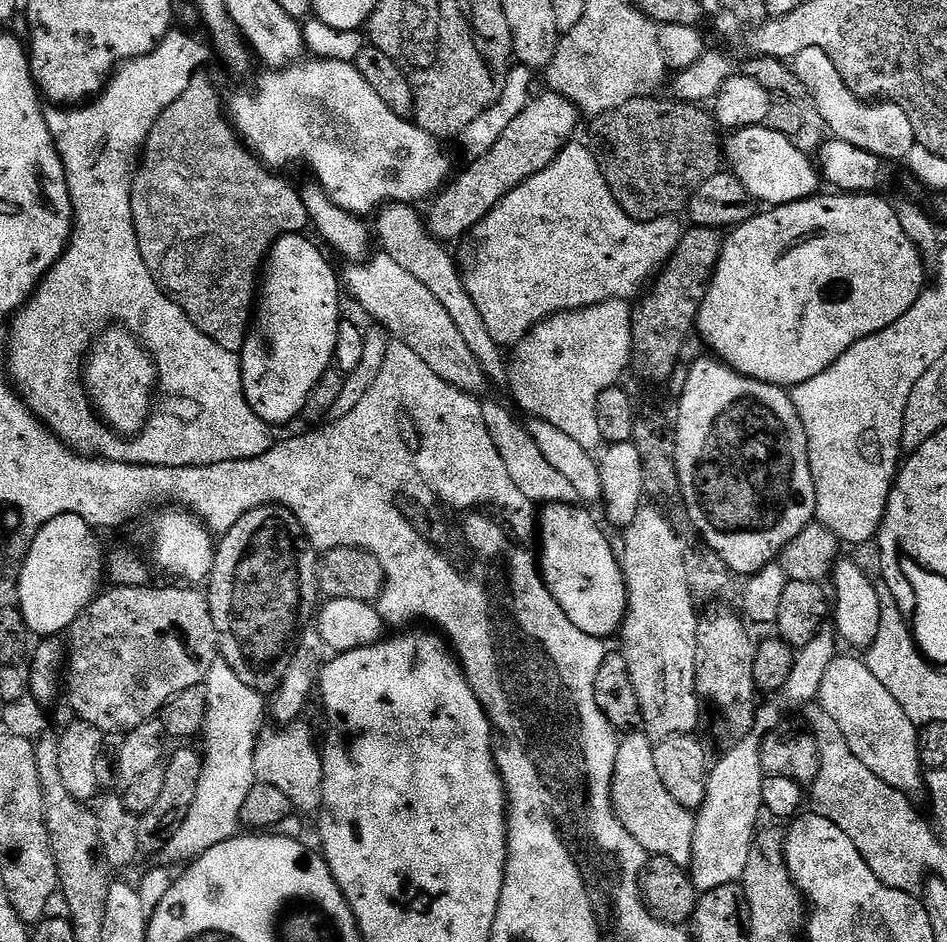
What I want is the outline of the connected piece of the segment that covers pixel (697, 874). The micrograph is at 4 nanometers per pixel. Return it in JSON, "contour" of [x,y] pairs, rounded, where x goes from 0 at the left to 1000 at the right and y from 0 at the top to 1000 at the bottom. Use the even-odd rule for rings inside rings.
{"contour":[[[804,746],[798,753],[798,765],[791,781],[785,781],[782,786],[776,787],[773,795],[761,805],[760,808],[751,812],[748,822],[748,838],[743,855],[734,863],[735,880],[733,881],[733,902],[731,903],[731,915],[729,929],[736,948],[742,949],[750,945],[758,945],[758,941],[767,941],[785,935],[788,919],[795,916],[794,895],[798,892],[798,874],[805,867],[805,834],[809,823],[803,804],[803,792],[808,781],[813,780],[818,773],[824,772],[826,761],[824,752],[819,747]]]}

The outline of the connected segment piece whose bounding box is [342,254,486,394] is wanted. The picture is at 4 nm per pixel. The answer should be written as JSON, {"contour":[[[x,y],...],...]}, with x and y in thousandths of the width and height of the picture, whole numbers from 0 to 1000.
{"contour":[[[404,270],[394,271],[392,276],[383,280],[372,278],[366,281],[367,286],[361,289],[361,297],[365,308],[373,316],[394,335],[396,343],[407,348],[410,356],[417,359],[421,364],[433,367],[467,406],[479,410],[489,416],[507,418],[511,412],[513,396],[505,384],[505,380],[496,374],[496,367],[492,359],[488,359],[488,350],[479,346],[475,333],[467,326],[467,321],[416,278],[416,274]]]}

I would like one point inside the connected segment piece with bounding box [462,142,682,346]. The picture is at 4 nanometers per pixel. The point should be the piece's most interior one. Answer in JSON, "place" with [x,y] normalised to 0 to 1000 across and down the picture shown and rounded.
{"place":[592,256]}

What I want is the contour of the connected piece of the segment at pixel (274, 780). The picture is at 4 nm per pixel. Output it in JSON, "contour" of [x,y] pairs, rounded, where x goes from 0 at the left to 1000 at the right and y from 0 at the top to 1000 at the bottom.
{"contour":[[[321,766],[290,775],[293,777],[276,776],[270,787],[268,813],[271,829],[298,839],[314,863],[337,863],[342,851],[342,805],[335,787],[334,790],[329,787],[329,777]]]}

